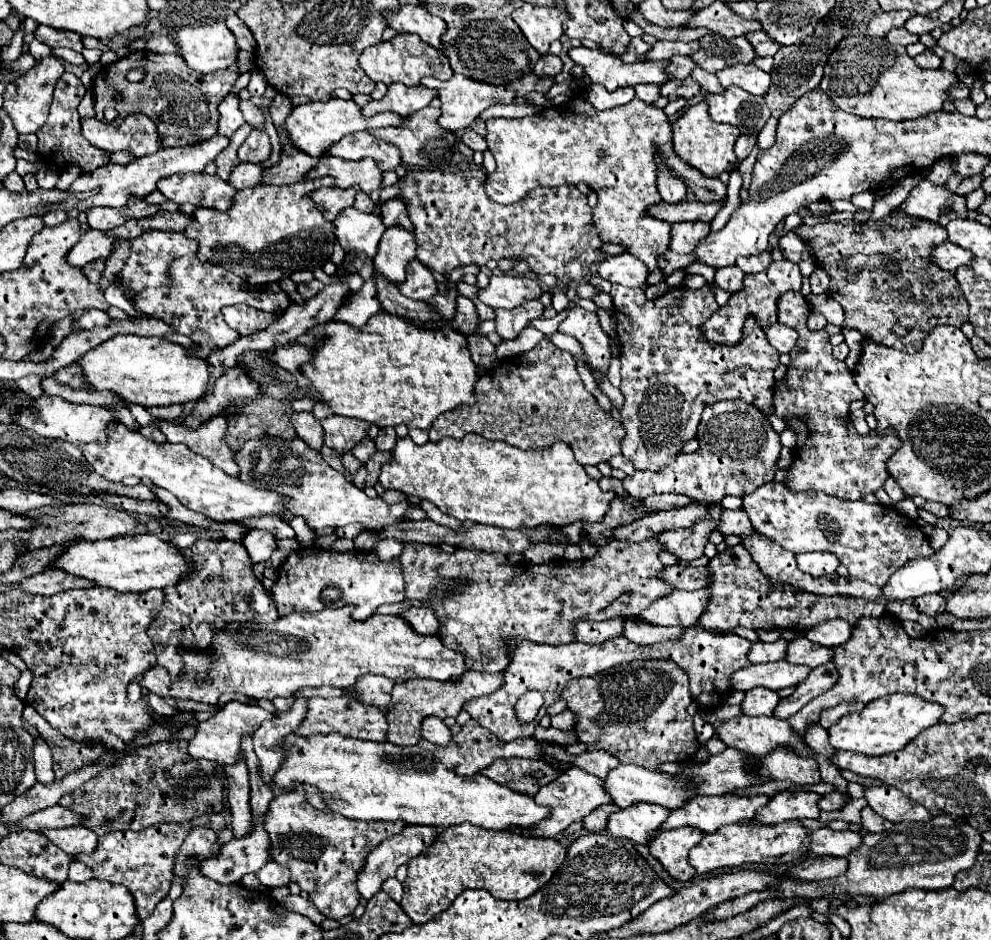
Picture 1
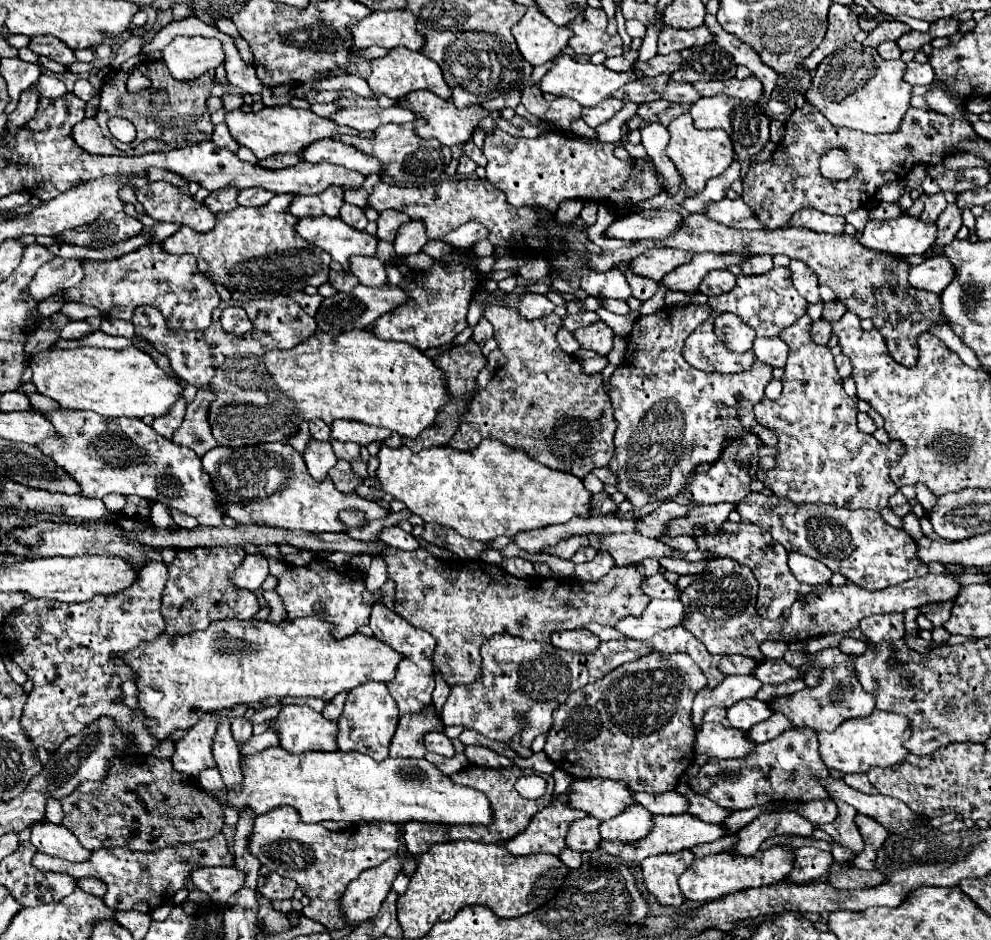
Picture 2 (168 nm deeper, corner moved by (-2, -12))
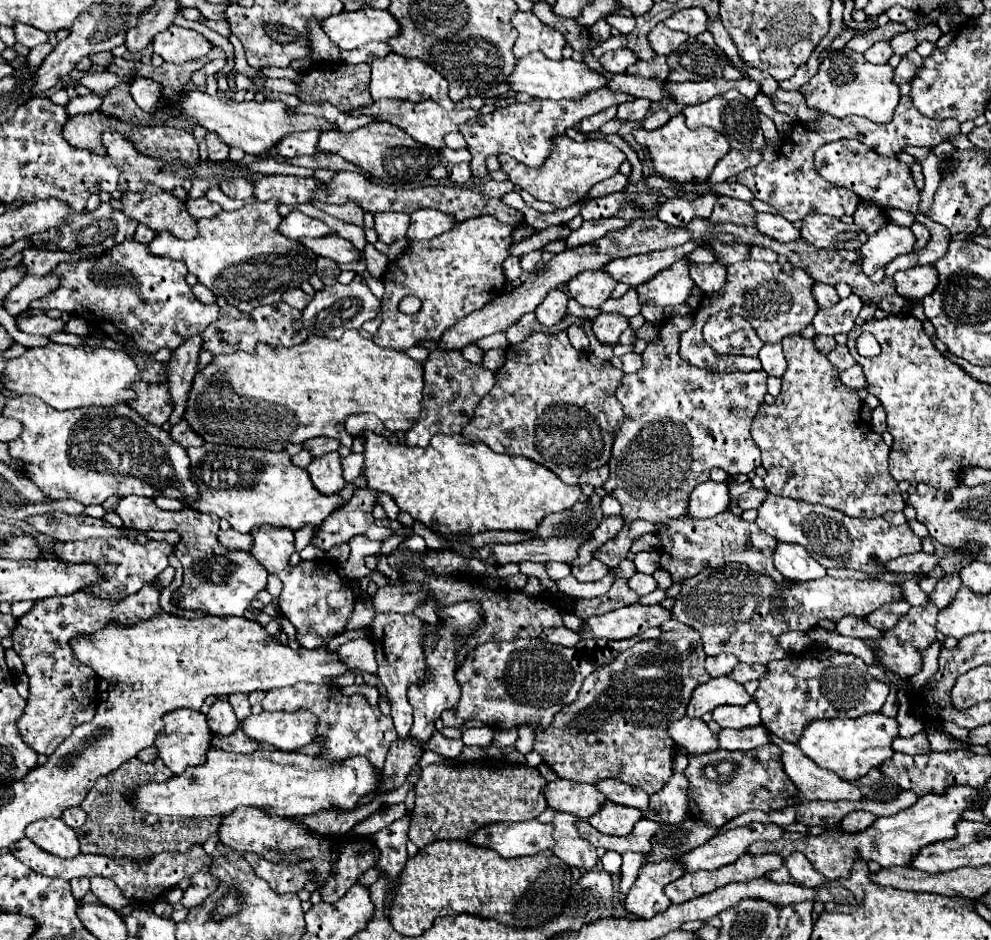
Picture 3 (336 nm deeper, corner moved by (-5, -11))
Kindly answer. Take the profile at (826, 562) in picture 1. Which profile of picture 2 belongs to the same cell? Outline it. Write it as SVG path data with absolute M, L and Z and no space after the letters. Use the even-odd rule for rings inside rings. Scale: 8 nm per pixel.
M797 552L789 554L789 568L801 584L809 584L809 586L819 586L823 582L829 582L833 576L833 572L823 562Z

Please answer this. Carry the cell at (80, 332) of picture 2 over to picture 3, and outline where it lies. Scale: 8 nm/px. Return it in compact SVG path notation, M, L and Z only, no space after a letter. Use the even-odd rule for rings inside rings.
M34 315L34 317L16 317L16 327L18 331L30 333L30 335L52 335L60 333L64 329L62 319L50 319L46 315Z

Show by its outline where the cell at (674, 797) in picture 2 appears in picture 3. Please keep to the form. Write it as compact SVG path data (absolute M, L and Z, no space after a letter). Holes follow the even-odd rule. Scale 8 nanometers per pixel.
M602 779L596 783L596 787L610 803L628 805L628 807L636 807L636 809L648 807L648 793L640 791L638 787L620 783L618 779Z

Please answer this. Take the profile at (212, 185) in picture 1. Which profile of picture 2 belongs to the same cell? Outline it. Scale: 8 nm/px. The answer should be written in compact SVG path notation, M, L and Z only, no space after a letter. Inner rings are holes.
M151 182L135 194L147 214L159 222L179 222L197 232L209 232L217 224L217 216L205 202L195 200L195 196L181 192L169 182Z

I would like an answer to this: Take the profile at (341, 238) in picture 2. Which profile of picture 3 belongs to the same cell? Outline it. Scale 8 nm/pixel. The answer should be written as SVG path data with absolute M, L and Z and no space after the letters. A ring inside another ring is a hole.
M290 211L286 217L282 217L278 231L288 239L298 239L298 241L304 237L324 237L332 233L332 229L326 223L310 219L300 211Z

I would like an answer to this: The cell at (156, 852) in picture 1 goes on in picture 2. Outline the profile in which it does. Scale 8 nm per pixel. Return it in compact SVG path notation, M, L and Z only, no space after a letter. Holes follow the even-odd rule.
M219 832L211 840L173 844L157 852L131 852L127 848L101 848L101 850L95 850L87 862L81 862L81 864L73 864L61 858L53 858L53 856L37 852L35 864L37 868L63 872L63 874L67 872L75 880L79 878L103 880L107 884L107 894L105 894L107 906L123 910L123 912L149 914L157 906L173 904L173 894L183 888L185 878L191 870L199 866L231 866L233 856L227 848L227 840L223 832Z

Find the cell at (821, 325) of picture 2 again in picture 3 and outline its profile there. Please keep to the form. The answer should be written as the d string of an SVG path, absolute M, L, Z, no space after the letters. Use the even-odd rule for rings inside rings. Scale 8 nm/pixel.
M818 335L818 337L814 339L814 343L816 343L816 349L818 349L822 355L828 355L828 353L836 347L834 337L826 337L826 335Z

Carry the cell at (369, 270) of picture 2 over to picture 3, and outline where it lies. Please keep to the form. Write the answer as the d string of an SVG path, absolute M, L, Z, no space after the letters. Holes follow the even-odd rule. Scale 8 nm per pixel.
M326 235L326 237L318 237L318 239L302 239L300 243L306 249L314 251L316 255L330 257L336 263L350 263L350 261L358 259L358 249L350 241L346 241L338 235Z

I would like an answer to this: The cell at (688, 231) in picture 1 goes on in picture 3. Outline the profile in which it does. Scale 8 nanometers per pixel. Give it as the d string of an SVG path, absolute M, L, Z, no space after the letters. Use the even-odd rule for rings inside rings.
M688 241L684 245L676 245L664 251L654 251L652 255L634 255L626 259L614 259L604 265L604 271L630 287L636 287L638 283L646 283L662 269L668 269L672 263L680 261L686 253L694 251L698 245L694 241Z

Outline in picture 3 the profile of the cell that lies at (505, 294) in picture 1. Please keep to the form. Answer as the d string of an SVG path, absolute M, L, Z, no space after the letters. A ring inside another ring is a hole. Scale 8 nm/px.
M554 289L546 295L546 299L536 307L536 317L542 325L552 327L556 323L560 323L566 317L566 309L568 309L568 295L562 289Z

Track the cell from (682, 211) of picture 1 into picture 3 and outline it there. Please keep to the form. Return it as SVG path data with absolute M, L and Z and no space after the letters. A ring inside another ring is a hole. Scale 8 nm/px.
M608 217L608 219L596 219L596 221L584 221L580 229L572 231L564 243L566 243L566 249L574 249L574 247L580 247L580 245L586 245L586 243L592 243L596 239L600 239L600 235L606 235L608 231L616 231L616 227L624 227L624 219L618 219L618 217Z

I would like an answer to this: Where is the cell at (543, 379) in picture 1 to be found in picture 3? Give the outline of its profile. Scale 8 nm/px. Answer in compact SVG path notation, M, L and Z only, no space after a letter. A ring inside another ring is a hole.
M566 331L556 335L534 333L524 343L506 349L506 363L496 371L496 387L482 399L476 417L462 433L470 441L486 443L494 453L524 455L554 471L564 483L578 485L582 471L598 469L610 459L616 427L624 421L622 405L616 399L622 375L622 369L616 369L610 361L598 359L592 351L574 349Z

